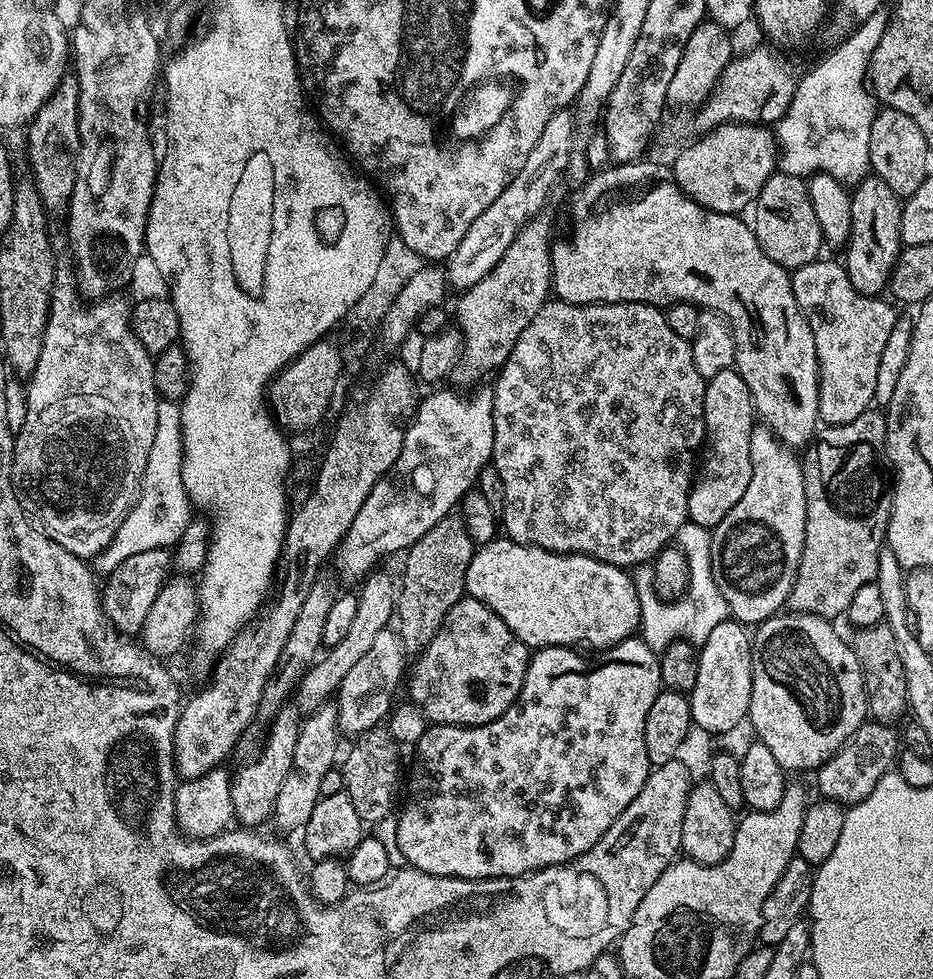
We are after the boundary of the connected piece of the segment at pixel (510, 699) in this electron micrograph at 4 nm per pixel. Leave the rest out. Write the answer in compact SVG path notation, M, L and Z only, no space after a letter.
M465 598L459 600L456 605L450 610L450 614L444 616L442 626L434 638L427 644L425 648L421 648L418 655L415 657L416 665L411 665L410 671L406 676L406 688L408 684L408 692L411 703L415 704L425 719L432 724L463 724L471 726L473 724L485 724L494 718L502 715L515 700L520 699L520 691L522 690L522 682L526 678L526 670L528 669L528 661L530 659L530 649L528 645L523 644L517 636L510 630L510 626L506 626L506 622L502 622L502 618L498 618L498 614L494 614L494 610L490 610L482 602Z

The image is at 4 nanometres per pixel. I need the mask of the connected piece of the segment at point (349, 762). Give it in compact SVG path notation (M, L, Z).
M384 728L363 732L353 744L355 745L351 748L344 764L342 762L340 766L343 791L354 803L354 810L358 811L360 820L366 824L375 824L390 816L395 809L394 802L400 774L397 750L399 747L390 732Z

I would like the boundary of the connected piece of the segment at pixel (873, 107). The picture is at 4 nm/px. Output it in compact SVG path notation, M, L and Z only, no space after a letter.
M881 10L870 14L870 17L866 18L863 23L857 25L841 42L840 46L832 53L830 53L816 68L812 69L805 77L804 75L797 81L794 98L791 100L790 106L787 108L786 114L783 118L777 121L776 124L776 137L777 143L781 148L780 157L778 160L779 169L788 174L794 174L795 176L806 178L816 172L822 172L830 174L831 177L842 181L846 186L855 186L859 184L865 176L869 175L871 164L869 162L869 146L870 146L870 129L873 125L873 120L876 117L878 111L878 104L871 93L866 87L867 72L869 68L869 60L874 54L874 50L877 49L878 43L882 40L882 34L885 33L885 28L891 20L891 13L886 10Z

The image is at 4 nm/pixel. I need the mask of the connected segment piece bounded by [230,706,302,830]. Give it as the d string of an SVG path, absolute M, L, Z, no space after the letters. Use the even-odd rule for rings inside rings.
M286 706L282 709L273 718L272 723L267 725L262 747L255 753L254 758L249 759L245 763L249 764L232 776L230 798L234 802L234 820L237 825L256 830L273 819L275 803L278 794L281 793L282 782L285 781L291 762L294 760L294 746L298 742L301 721L301 713L295 707Z

